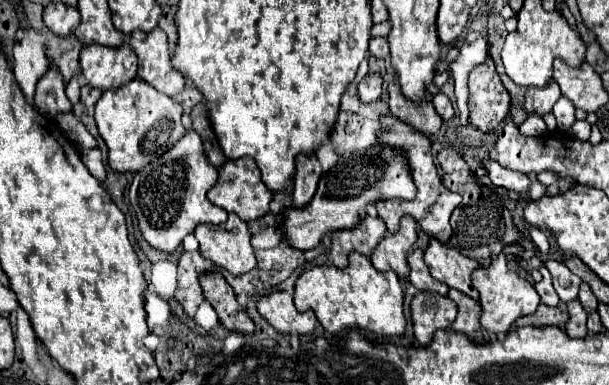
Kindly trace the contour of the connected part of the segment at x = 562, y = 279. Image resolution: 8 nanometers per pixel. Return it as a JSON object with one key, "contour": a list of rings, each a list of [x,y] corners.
{"contour":[[[548,260],[546,262],[546,268],[550,270],[552,274],[552,282],[554,282],[554,288],[560,296],[562,302],[570,302],[570,300],[576,300],[578,298],[578,288],[582,284],[582,280],[572,274],[564,262],[560,260]]]}

